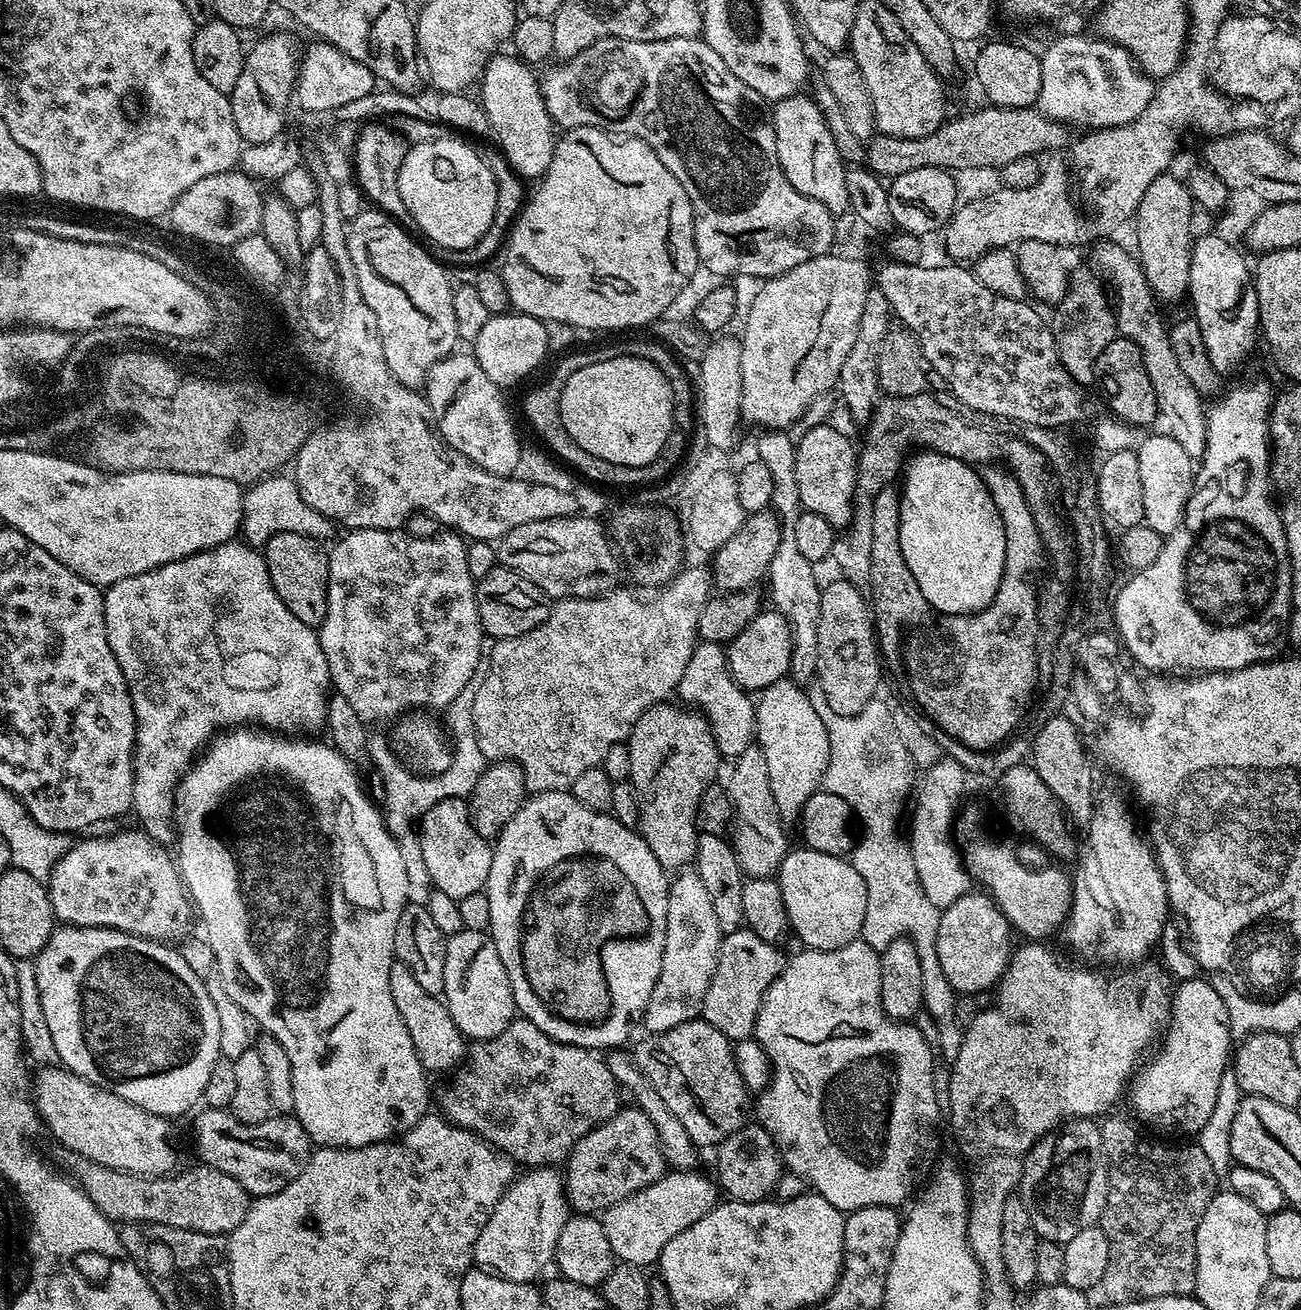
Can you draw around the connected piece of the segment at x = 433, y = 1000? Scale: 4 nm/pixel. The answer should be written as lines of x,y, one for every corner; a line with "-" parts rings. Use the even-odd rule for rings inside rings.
399,962
393,963
390,970
390,994
394,994
394,1006
398,1006
398,1014
402,1014
406,1030
410,1030
410,1042
414,1042
414,1050
420,1056
425,1073
451,1073
459,1068
466,1056
466,1037
455,1024
445,1001
422,990
414,974
410,974
408,967

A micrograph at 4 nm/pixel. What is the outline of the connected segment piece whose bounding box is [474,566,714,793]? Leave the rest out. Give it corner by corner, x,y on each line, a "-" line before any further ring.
689,566
681,567
680,571
676,573
676,576
673,580
669,580
667,584
657,587
655,589
656,592
653,596
644,596
639,600
636,596
631,596
628,592
620,592
621,590
613,591
611,594
605,594
603,596
571,596
568,600
558,600
555,601
548,609
548,616
539,624
538,626
534,626
534,630
530,630
526,634
518,634
514,638
506,638
505,640
496,640
493,643
492,653
487,653
486,656
486,666
488,662
488,668
486,667
486,671
484,672
484,677
482,678
482,682
478,686
478,694
474,694
474,730
476,731
476,737
478,738
478,746
482,750
482,754
484,755
485,761
495,762
497,760
512,760
518,766
522,766
522,770
524,771
524,778
527,784
527,787
531,789
533,793
538,792
562,792
568,789
571,789
572,784
575,782
578,777
582,774
585,774
586,771
591,768
595,768
597,766
602,765
601,763
604,760
604,755
607,754
608,751
611,750
615,744
623,745
625,741
627,741
628,736
632,732
632,727
634,726
634,722
638,722
638,718
647,710
647,708
652,708
658,703
667,701
669,699
668,696
677,691
680,687
680,679
682,678
682,674
686,670
686,662
690,662
690,654
696,649
698,643
698,633
696,631
696,627
698,626
698,614
702,614
702,606
706,606
706,602
710,599
710,593
714,588
714,581
712,578
711,571
707,567
704,568
688,568

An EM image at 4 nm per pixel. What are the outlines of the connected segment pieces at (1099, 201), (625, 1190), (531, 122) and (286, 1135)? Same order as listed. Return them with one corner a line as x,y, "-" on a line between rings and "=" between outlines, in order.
1196,24
1188,25
1188,38
1185,41
1184,56
1178,67
1159,81
1153,89
1152,98
1145,110
1132,123
1122,127
1093,129
1085,133
1084,138
1071,145
1073,163
1078,171
1078,183
1086,199
1090,200
1096,214
1093,212
1091,226
1100,230
1103,237
1107,237
1112,230
1122,227
1135,217
1136,210
1141,204
1142,197
1150,183
1163,175
1173,158
1174,150
1186,130
1196,130
1205,136
1227,136
1231,130
1266,130
1268,125
1268,110
1264,108
1264,101
1258,96
1242,96
1238,100
1242,103
1242,114
1233,110
1233,101
1227,93
1216,88
1210,89
1209,79
1202,77
1202,57
1207,48
1196,46
=
635,1106
621,1107
608,1120
587,1132
577,1142
574,1152
576,1156
576,1168
566,1172
566,1195
571,1207
580,1214
600,1214
605,1208
622,1202
622,1198
629,1196
631,1192
637,1192
640,1188
650,1186
655,1180
660,1180
666,1174
666,1165
662,1146
658,1138
658,1130
654,1130
654,1122
646,1118
646,1114
=
504,55
493,56
484,67
478,100
489,120
491,135
496,135
509,166
518,175
536,182
550,166
558,136
552,133
554,125
540,94
538,76
532,73
535,71
515,55
=
227,1107
203,1108
195,1113
196,1121
192,1124
199,1159
244,1184
249,1197
267,1195
268,1186
284,1188
302,1171
311,1156
312,1141
308,1131
303,1121
294,1116
273,1114
257,1124
247,1124

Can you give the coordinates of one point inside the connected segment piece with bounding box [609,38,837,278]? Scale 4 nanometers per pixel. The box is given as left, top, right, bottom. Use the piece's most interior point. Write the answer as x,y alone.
749,220

